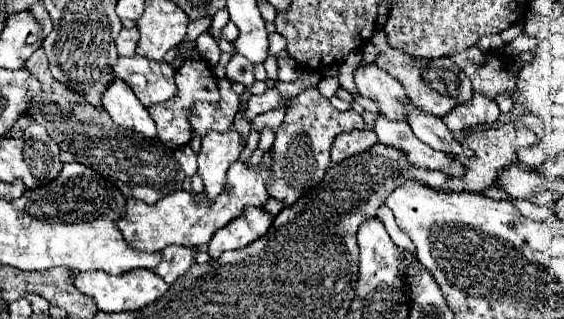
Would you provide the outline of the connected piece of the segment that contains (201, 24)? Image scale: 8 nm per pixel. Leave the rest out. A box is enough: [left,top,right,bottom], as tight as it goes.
[184,17,212,41]

